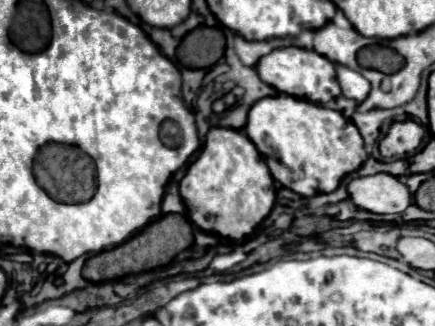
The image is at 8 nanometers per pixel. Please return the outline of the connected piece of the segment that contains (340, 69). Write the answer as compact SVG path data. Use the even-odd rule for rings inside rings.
M336 65L336 77L340 87L342 87L342 95L348 99L354 99L358 103L362 103L368 93L370 93L370 83L354 69L348 69L344 65Z

